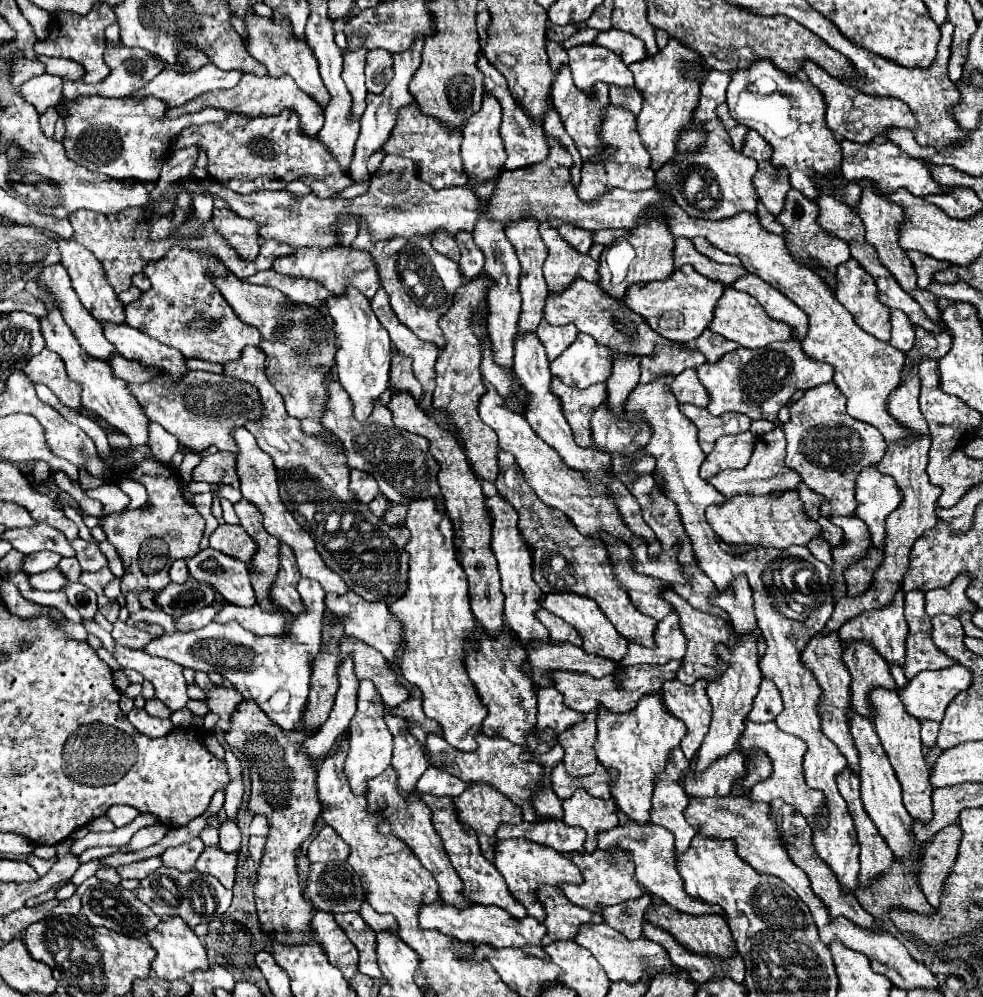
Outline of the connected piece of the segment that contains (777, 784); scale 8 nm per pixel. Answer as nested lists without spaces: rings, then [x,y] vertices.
[[[745,720],[745,736],[739,738],[739,752],[745,754],[745,764],[749,766],[749,752],[751,750],[761,750],[767,754],[767,758],[771,760],[771,766],[773,766],[773,772],[767,780],[761,780],[757,782],[753,788],[751,788],[751,800],[755,802],[771,802],[775,798],[781,798],[783,802],[791,804],[793,808],[797,808],[807,820],[809,824],[817,824],[821,828],[825,828],[825,818],[819,818],[817,814],[819,812],[825,812],[823,808],[823,796],[821,792],[817,790],[811,790],[807,784],[805,784],[805,778],[803,778],[803,754],[805,754],[805,742],[797,736],[791,736],[791,734],[785,734],[777,728],[775,722],[765,722],[765,724],[755,724],[755,722],[749,722]]]

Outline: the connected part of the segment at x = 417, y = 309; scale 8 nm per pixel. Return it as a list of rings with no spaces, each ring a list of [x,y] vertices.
[[[359,224],[359,236],[351,244],[353,248],[367,250],[373,254],[377,262],[381,284],[389,294],[391,308],[397,318],[419,338],[425,342],[433,342],[439,350],[445,348],[445,338],[439,328],[439,318],[451,308],[453,296],[457,288],[463,284],[463,276],[459,264],[441,256],[427,236],[411,236],[411,238],[389,238],[375,240],[369,234],[369,226]]]

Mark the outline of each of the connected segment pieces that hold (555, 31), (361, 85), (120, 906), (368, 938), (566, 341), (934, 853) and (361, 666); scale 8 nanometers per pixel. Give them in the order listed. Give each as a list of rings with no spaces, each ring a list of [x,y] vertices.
[[[549,24],[547,26],[547,38],[555,40],[555,42],[565,42],[577,30],[579,30],[579,26],[555,26],[555,24]]]
[[[360,48],[356,51],[345,50],[342,78],[351,93],[352,118],[360,119],[366,108],[366,96],[368,94],[365,85],[365,63],[367,50]]]
[[[99,882],[97,886],[89,888],[81,896],[81,904],[83,904],[81,914],[87,918],[87,922],[91,926],[105,926],[113,932],[119,932],[119,934],[125,934],[131,938],[143,938],[149,930],[157,928],[157,924],[161,922],[161,918],[147,904],[137,900],[135,892],[109,884],[109,882]]]
[[[357,912],[335,916],[335,920],[341,924],[349,940],[359,950],[359,972],[369,978],[381,978],[381,970],[377,964],[377,936],[369,928],[369,924]]]
[[[541,320],[539,328],[537,328],[537,338],[545,346],[549,360],[555,360],[571,342],[575,342],[577,334],[579,332],[577,332],[577,328],[573,324],[549,326],[545,320]]]
[[[951,824],[939,830],[933,836],[933,840],[925,846],[925,860],[921,866],[919,884],[929,904],[935,908],[939,908],[945,880],[951,874],[953,864],[957,860],[959,840],[961,840],[961,828],[959,824]]]
[[[341,638],[339,650],[339,664],[351,658],[355,664],[357,680],[369,678],[387,706],[397,706],[401,700],[405,700],[405,688],[397,688],[397,684],[393,684],[393,672],[385,668],[385,658],[377,650],[353,638]]]

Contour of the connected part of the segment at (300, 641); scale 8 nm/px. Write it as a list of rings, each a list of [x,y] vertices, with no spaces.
[[[301,578],[297,584],[297,592],[307,608],[305,614],[297,616],[297,624],[293,624],[293,640],[277,640],[275,636],[253,636],[251,632],[243,630],[239,624],[207,624],[205,628],[197,630],[197,632],[189,632],[189,634],[165,634],[161,636],[161,640],[153,640],[153,644],[147,644],[145,652],[149,656],[159,656],[165,660],[171,660],[183,668],[191,668],[195,672],[219,672],[225,680],[229,680],[233,684],[233,688],[237,692],[243,694],[243,700],[253,700],[255,704],[259,704],[259,708],[265,712],[265,716],[275,722],[277,726],[281,726],[287,732],[293,732],[297,728],[297,724],[301,722],[301,716],[305,712],[305,704],[307,704],[307,696],[309,696],[309,656],[317,656],[319,654],[319,646],[321,646],[321,624],[323,624],[323,614],[325,614],[325,590],[321,588],[321,584],[317,584],[317,580],[309,580],[309,578]]]

